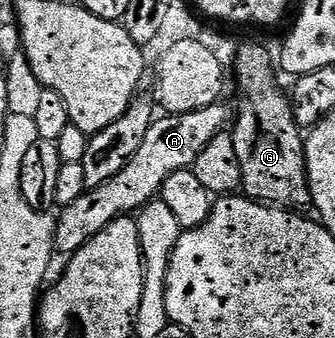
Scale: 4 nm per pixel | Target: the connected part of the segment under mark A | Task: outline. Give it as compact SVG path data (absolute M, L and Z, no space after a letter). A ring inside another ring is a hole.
M215 103L186 114L166 113L157 116L144 136L140 149L115 177L101 187L85 190L82 197L78 197L70 205L59 208L55 216L55 250L59 254L61 251L64 257L71 257L91 235L97 235L107 223L117 217L137 212L151 202L161 192L161 187L170 174L191 168L206 145L229 126L230 111L228 115L227 109L221 105Z

